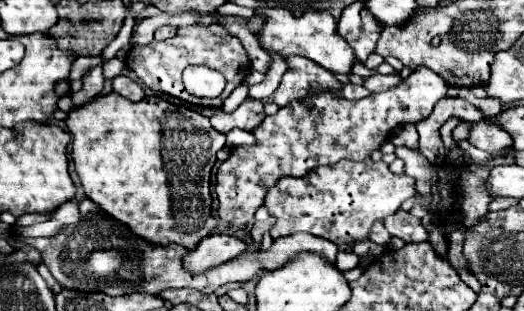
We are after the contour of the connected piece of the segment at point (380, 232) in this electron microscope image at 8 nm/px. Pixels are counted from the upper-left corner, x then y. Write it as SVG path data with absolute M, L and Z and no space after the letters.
M375 221L375 229L371 229L371 241L379 245L387 245L391 241L391 233L385 229L383 221Z

